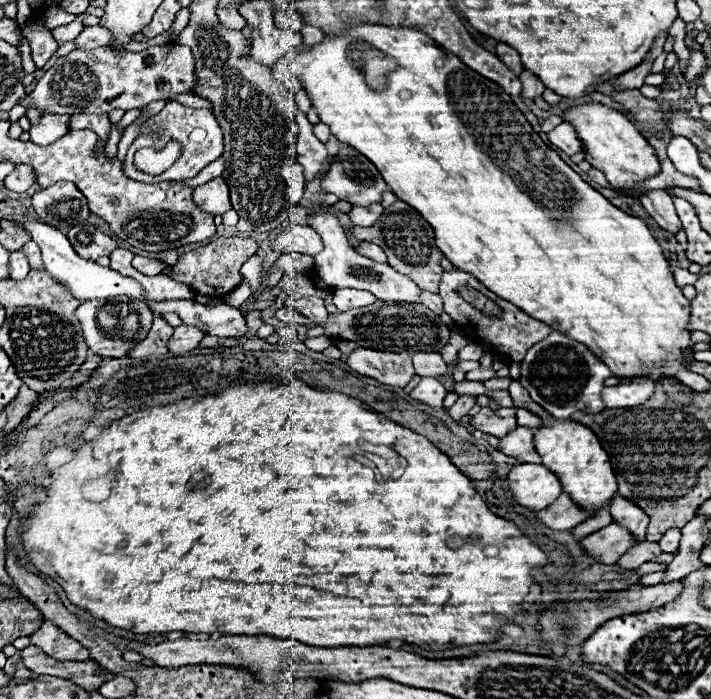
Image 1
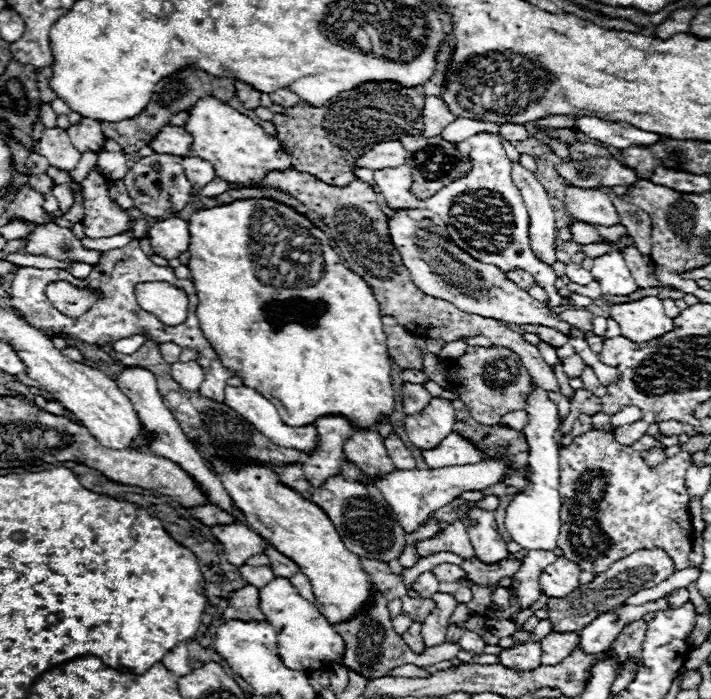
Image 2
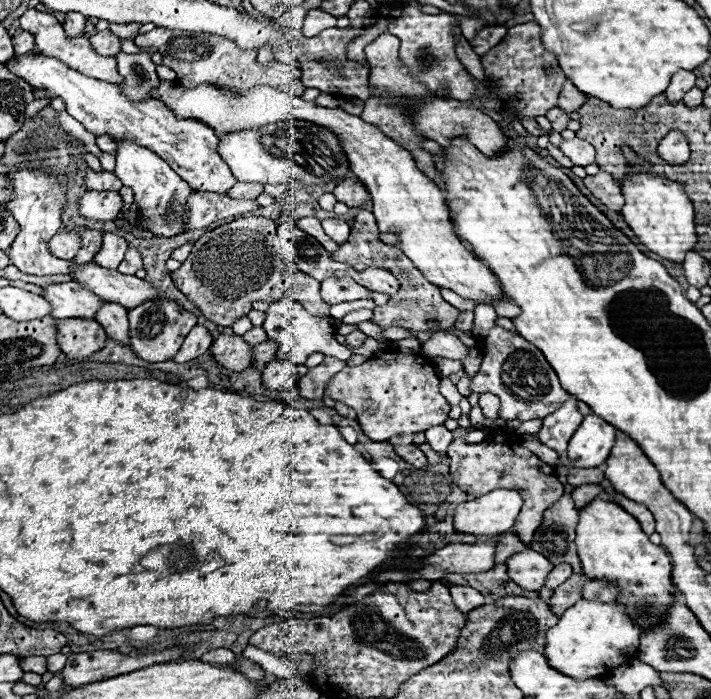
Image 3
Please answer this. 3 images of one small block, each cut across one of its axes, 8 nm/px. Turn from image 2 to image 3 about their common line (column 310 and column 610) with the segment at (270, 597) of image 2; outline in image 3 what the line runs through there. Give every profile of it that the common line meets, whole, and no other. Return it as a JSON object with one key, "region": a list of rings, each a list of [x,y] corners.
{"region":[[[580,600],[558,618],[556,626],[546,632],[544,658],[550,668],[556,668],[556,672],[560,670],[576,680],[588,680],[592,676],[604,676],[612,668],[628,662],[638,650],[638,640],[640,628],[630,620],[620,604]]]}

